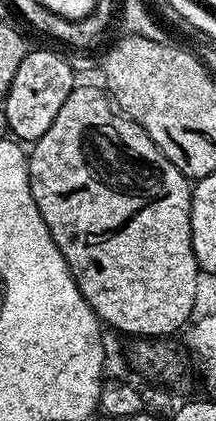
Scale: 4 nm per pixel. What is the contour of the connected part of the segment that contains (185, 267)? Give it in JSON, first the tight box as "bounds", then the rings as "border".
{"bounds":[27,85,200,337],"border":[[[76,85],[72,89],[69,97],[65,97],[65,105],[61,105],[57,117],[53,117],[53,125],[49,125],[45,134],[40,139],[36,139],[30,148],[27,156],[27,172],[33,201],[53,241],[57,241],[57,249],[61,249],[71,275],[79,286],[79,292],[108,328],[116,327],[117,330],[131,335],[130,337],[171,337],[174,331],[182,332],[188,326],[193,315],[197,279],[200,274],[191,244],[192,180],[179,172],[177,165],[173,165],[173,161],[169,161],[165,153],[161,153],[159,146],[147,136],[145,129],[141,129],[141,125],[137,125],[132,119],[116,110],[106,90],[98,91],[95,87],[83,87],[83,85]]]}

